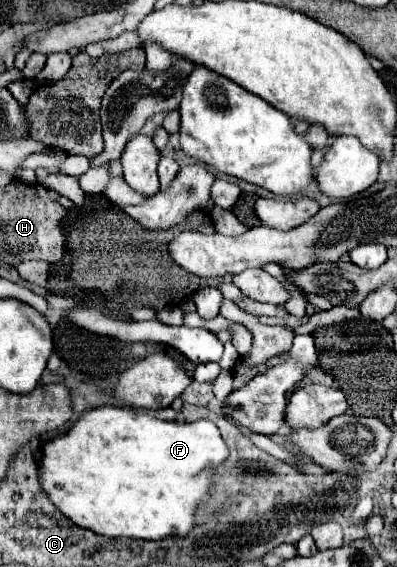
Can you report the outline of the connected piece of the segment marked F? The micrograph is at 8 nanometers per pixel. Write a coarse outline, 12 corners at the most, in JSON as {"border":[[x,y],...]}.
{"border":[[106,405],[42,447],[104,537],[186,537],[230,451],[210,421]]}

